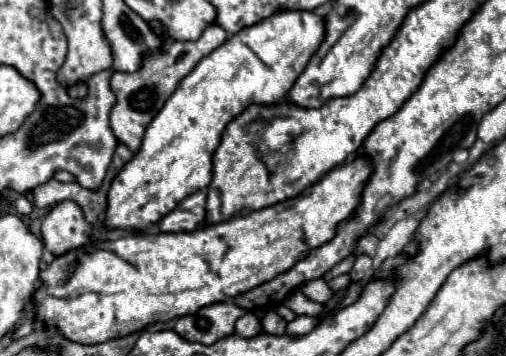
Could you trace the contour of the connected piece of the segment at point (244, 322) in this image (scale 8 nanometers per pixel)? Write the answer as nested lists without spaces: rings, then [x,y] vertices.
[[[246,313],[236,321],[236,333],[242,337],[256,337],[262,333],[262,323],[254,313]]]

